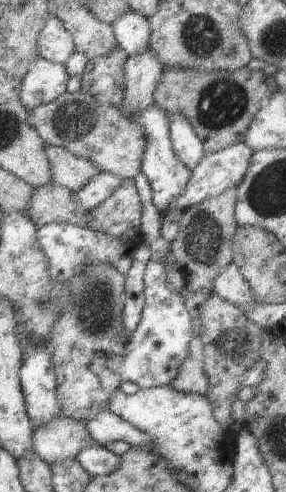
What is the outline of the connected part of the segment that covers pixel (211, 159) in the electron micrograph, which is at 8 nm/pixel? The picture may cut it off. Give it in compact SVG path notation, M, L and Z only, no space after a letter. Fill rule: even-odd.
M245 142L232 144L220 152L205 154L204 158L198 162L198 166L191 170L191 177L184 188L184 194L174 202L174 210L184 211L192 205L197 206L209 198L220 196L230 188L237 188L248 172L252 156L254 156L254 151Z

